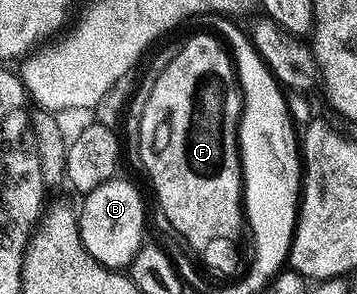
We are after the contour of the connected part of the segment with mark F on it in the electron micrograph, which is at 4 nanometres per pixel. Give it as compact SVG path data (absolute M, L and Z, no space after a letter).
M211 32L193 35L179 51L172 53L166 68L155 75L153 92L149 92L145 112L141 112L141 169L155 189L159 210L175 222L177 229L183 230L185 237L191 238L191 246L203 257L204 264L219 274L240 273L239 237L245 234L243 171L239 157L242 112L243 95L239 93L233 59L224 43Z

